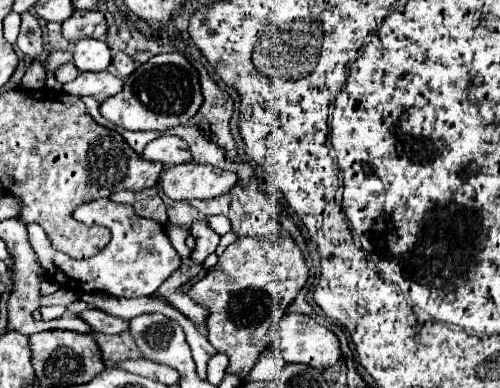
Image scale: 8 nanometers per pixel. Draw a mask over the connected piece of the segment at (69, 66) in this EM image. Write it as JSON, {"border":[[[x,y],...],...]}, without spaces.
{"border":[[[65,63],[65,65],[61,65],[57,71],[55,71],[55,79],[59,81],[59,83],[69,83],[69,81],[73,81],[77,77],[77,69],[75,69],[75,65],[73,63]]]}

